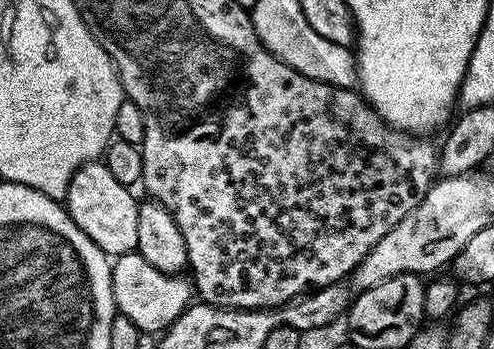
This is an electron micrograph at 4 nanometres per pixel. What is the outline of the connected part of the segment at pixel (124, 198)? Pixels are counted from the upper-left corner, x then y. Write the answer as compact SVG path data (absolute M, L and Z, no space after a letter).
M90 161L88 165L82 165L69 183L69 191L65 198L67 214L111 259L137 250L137 215L140 202L135 201L131 193L134 192L128 186L113 179L106 163L99 161Z

